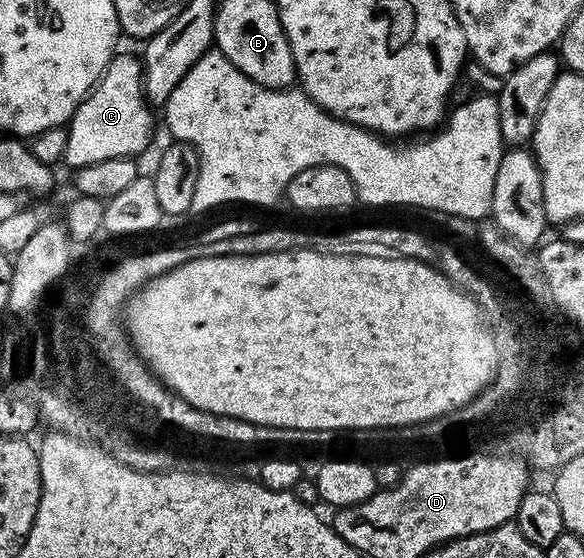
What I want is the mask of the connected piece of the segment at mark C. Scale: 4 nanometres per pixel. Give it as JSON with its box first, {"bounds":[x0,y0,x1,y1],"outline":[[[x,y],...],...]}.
{"bounds":[65,54,155,169],"outline":[[[116,54],[105,73],[95,84],[90,95],[82,100],[79,108],[71,115],[71,121],[67,127],[67,153],[65,163],[71,169],[80,167],[94,167],[107,165],[112,161],[123,161],[126,155],[139,155],[151,143],[151,134],[155,131],[155,119],[153,108],[147,102],[147,96],[143,89],[143,69],[138,58],[131,55]]]}

